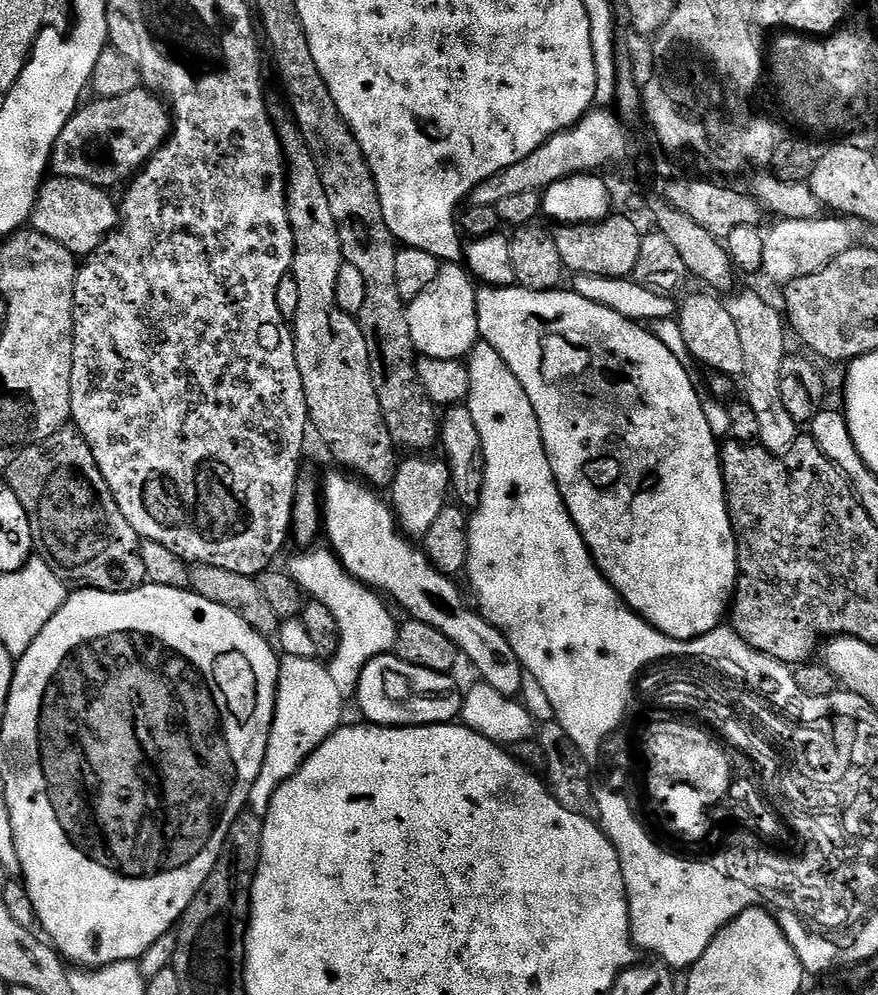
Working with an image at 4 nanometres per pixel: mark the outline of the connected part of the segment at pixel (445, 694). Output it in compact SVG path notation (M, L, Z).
M395 654L379 656L369 662L362 670L360 681L356 687L355 703L360 703L360 712L365 721L377 726L407 728L426 724L447 724L461 715L462 692L456 689L451 675L426 670L422 666L414 666L410 662L400 660Z

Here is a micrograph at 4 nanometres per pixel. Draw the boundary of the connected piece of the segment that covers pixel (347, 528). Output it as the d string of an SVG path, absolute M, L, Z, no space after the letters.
M335 471L325 478L324 484L322 480L322 528L326 536L328 532L327 543L331 551L336 553L340 565L361 584L367 584L369 588L387 597L389 601L397 600L408 611L409 617L426 622L434 626L434 630L446 634L446 638L450 638L450 642L456 644L463 659L465 656L480 671L479 679L483 683L489 684L504 696L519 697L522 678L526 675L524 664L518 658L518 654L514 654L503 631L497 625L491 624L489 620L485 620L475 607L468 608L459 586L456 585L457 581L451 576L443 576L431 564L424 551L417 545L416 548L412 545L415 543L402 531L389 501L385 497L384 500L380 497L383 495L373 492L363 481L354 479L347 471Z

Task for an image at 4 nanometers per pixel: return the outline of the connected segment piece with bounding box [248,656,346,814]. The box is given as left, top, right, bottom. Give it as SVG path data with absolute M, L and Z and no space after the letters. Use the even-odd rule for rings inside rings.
M284 656L280 661L278 686L276 687L276 712L272 715L270 742L266 746L266 758L258 778L248 795L248 808L257 814L267 812L278 786L299 770L318 746L341 727L346 698L338 694L334 678L319 659Z

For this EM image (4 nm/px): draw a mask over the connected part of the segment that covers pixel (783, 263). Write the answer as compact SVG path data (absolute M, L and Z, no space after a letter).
M829 216L814 219L781 219L771 231L768 230L763 244L761 271L770 279L787 284L790 281L817 273L834 258L840 257L854 246L852 232L845 219Z

